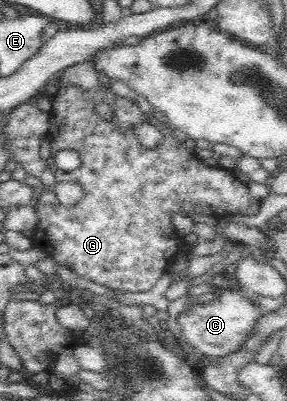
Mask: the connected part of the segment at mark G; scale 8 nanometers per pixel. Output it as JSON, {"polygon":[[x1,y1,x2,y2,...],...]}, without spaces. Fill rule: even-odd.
{"polygon":[[99,81,98,88,84,90,77,86,61,87,55,94,53,105,49,110,50,158,48,169,56,182,72,182,82,186,84,198,76,206,66,207,52,191,40,191,36,215,38,223,32,231,32,247,41,249,58,265,65,266,78,276,91,280,100,286,112,290,128,292,148,292,158,279,168,272,180,253,180,242,189,241,180,238,173,230,169,217,171,215,203,214,222,218,234,212,244,212,256,216,260,203,249,194,246,183,241,182,230,170,220,167,210,167,201,164,191,149,184,148,183,142,173,137,166,137,164,142,155,149,148,149,140,144,134,133,134,125,146,123,152,112,140,111,138,105,131,99,122,98,112,92,108,83],[105,102,113,110,113,122,104,122,96,113,96,105],[60,150,73,150,80,155,80,168,74,172,58,170,54,164,54,154]]}

